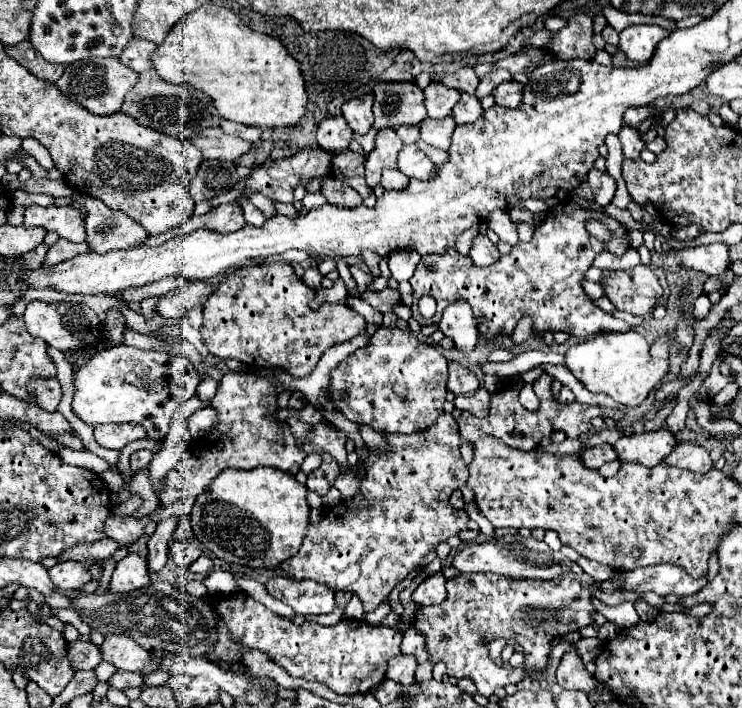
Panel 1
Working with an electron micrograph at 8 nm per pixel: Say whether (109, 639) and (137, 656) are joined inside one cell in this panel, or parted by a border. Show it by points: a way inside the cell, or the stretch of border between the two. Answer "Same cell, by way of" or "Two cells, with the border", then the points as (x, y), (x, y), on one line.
Same cell, by way of (125, 644)

